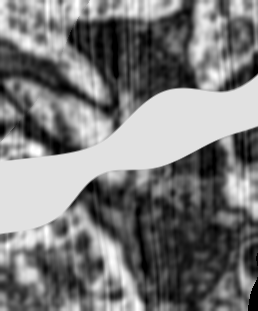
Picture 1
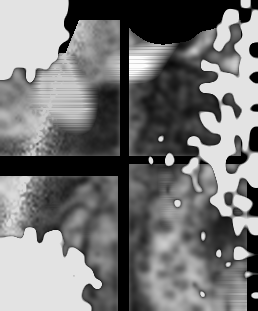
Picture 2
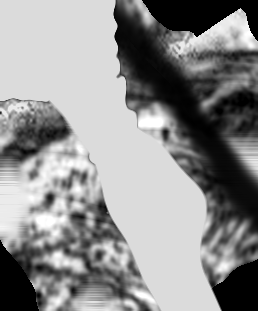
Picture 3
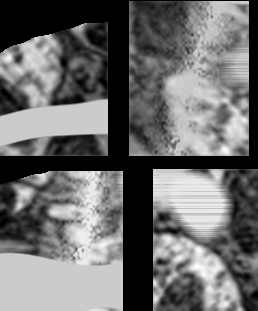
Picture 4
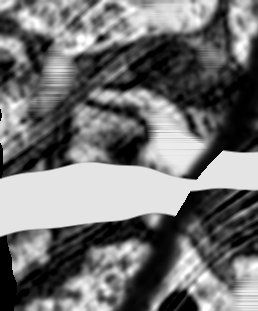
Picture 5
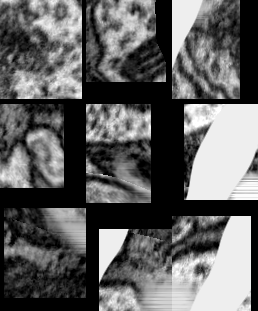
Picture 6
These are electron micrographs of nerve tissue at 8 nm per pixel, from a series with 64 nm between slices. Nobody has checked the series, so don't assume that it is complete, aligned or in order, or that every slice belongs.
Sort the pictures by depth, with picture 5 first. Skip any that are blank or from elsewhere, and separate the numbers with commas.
5, 1, 2, 6, 4, 3

